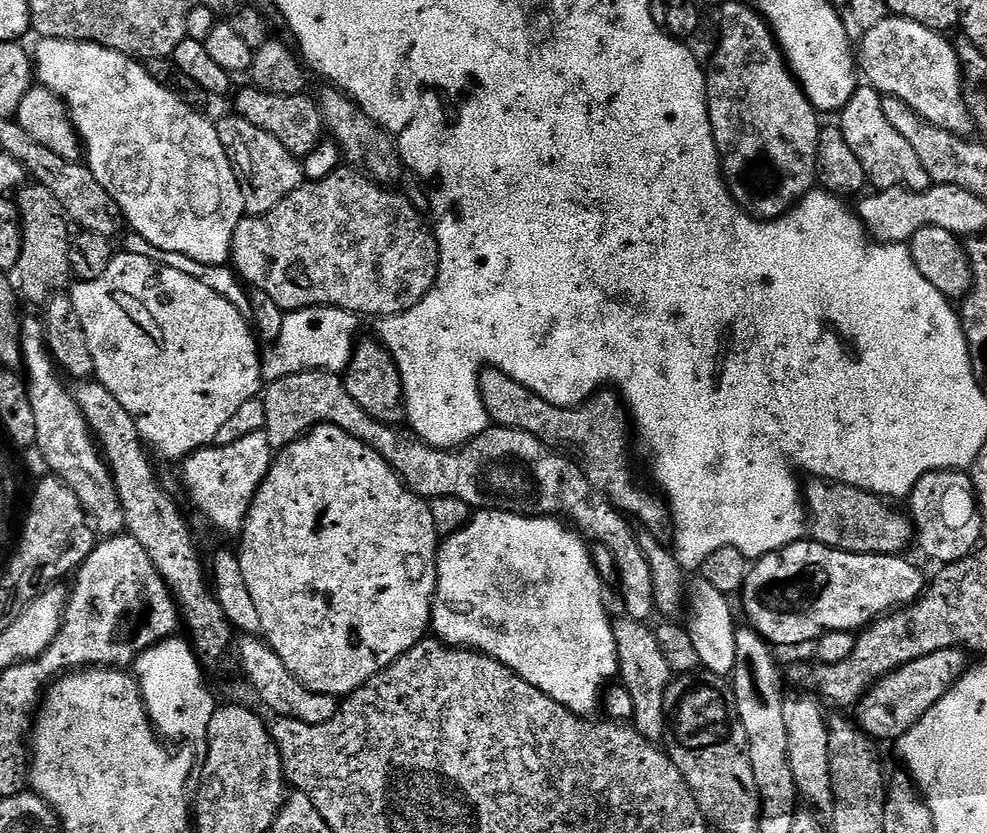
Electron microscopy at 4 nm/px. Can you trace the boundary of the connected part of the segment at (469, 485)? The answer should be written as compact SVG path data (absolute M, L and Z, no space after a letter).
M305 370L283 376L263 389L262 399L266 406L263 432L270 438L274 450L287 448L319 424L333 424L378 450L378 454L382 454L382 458L386 458L389 466L400 475L404 485L419 496L455 496L472 510L519 512L522 516L539 513L549 518L569 516L573 520L571 523L593 545L604 544L605 550L612 555L620 571L620 600L628 611L625 613L631 619L643 622L651 621L651 616L654 616L656 603L652 571L638 532L628 525L631 524L629 517L585 478L578 465L538 442L538 438L517 428L489 426L461 448L432 448L411 430L370 418L370 414L350 398L343 379L335 372Z

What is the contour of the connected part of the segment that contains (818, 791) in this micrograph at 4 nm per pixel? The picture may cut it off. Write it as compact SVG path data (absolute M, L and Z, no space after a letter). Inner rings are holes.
M789 695L782 706L786 734L790 738L790 770L794 770L796 791L813 804L817 813L831 813L834 794L830 786L830 738L825 709L815 695ZM816 808L817 809L816 809ZM820 811L820 812L819 812Z

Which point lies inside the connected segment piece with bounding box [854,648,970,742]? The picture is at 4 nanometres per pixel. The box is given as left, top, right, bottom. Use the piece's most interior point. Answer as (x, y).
(898, 701)

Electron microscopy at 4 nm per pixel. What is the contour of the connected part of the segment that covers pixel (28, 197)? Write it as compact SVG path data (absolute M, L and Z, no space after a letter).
M25 183L15 193L14 199L20 211L20 224L24 227L24 241L18 262L11 272L7 273L7 278L12 289L25 301L28 299L46 302L63 293L74 276L70 264L70 221L64 213L62 203L41 184Z

